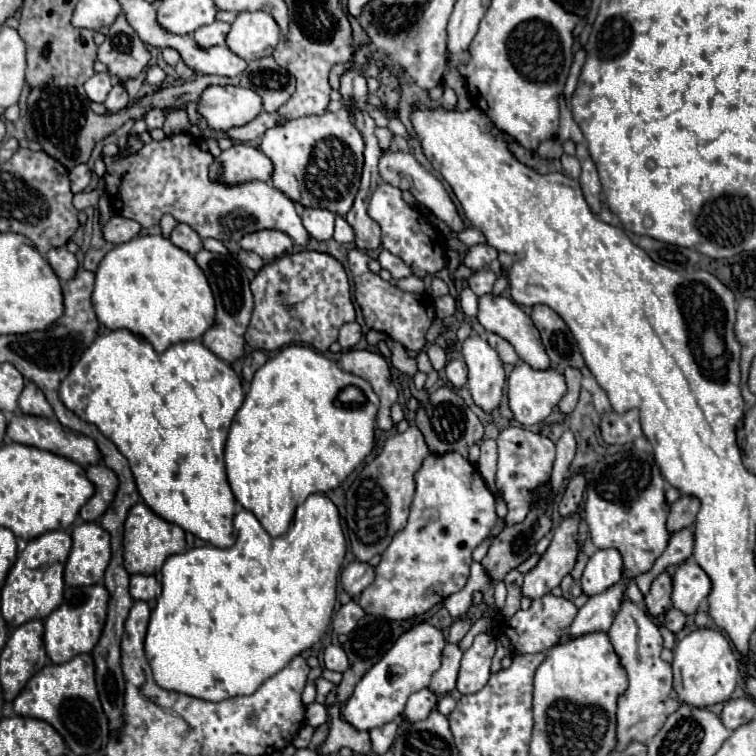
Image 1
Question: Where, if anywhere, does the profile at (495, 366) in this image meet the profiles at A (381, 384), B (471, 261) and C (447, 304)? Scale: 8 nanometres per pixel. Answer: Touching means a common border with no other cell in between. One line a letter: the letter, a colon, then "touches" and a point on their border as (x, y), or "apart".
A: apart
B: apart
C: apart

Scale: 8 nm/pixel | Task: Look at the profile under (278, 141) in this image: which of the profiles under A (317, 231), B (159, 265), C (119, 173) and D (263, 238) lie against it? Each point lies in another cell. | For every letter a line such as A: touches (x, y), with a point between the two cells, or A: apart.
A: touches (321, 208)
B: apart
C: touches (284, 193)
D: apart

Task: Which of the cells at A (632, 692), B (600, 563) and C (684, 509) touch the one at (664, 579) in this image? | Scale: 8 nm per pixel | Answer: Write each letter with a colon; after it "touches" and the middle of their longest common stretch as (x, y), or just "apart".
A: touches (648, 613)
B: apart
C: apart

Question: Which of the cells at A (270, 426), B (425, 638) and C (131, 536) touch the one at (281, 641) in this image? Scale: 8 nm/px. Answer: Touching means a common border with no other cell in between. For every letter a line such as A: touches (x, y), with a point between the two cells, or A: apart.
A: touches (290, 522)
B: apart
C: touches (168, 558)

